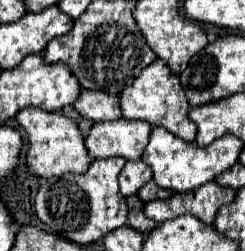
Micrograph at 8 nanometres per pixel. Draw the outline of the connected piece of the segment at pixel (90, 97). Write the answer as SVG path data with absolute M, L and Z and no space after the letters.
M86 88L80 90L80 96L74 102L74 108L80 116L90 118L94 122L122 118L118 96L106 94L102 90L86 90Z

